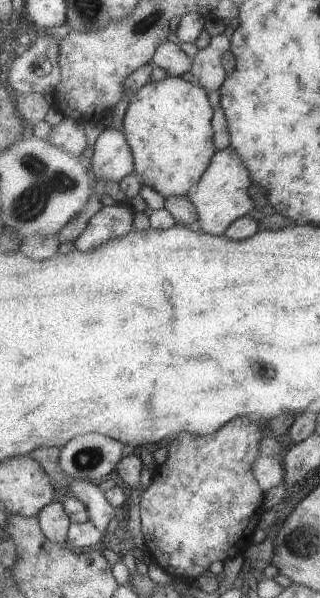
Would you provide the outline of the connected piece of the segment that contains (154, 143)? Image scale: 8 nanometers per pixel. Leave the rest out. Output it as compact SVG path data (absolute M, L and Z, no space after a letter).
M167 76L135 91L122 128L132 147L135 172L141 177L141 183L164 198L188 198L217 152L212 125L214 114L215 108L210 105L204 87L182 77Z

